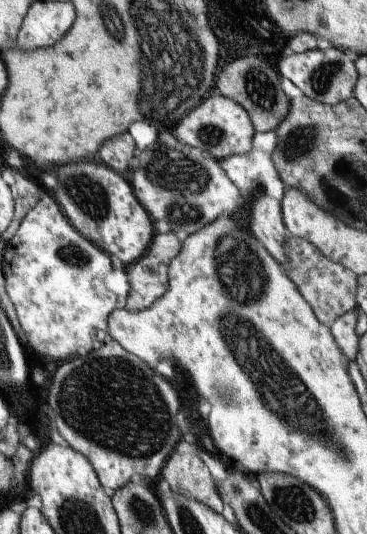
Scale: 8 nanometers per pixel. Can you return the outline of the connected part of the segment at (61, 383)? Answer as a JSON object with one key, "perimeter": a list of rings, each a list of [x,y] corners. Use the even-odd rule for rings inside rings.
{"perimeter":[[[106,340],[99,349],[63,362],[55,371],[47,393],[47,416],[51,425],[74,450],[82,453],[93,466],[104,490],[117,489],[131,482],[135,475],[154,486],[166,461],[182,439],[177,415],[181,399],[178,388],[151,368],[146,361],[127,352],[117,340]]]}

